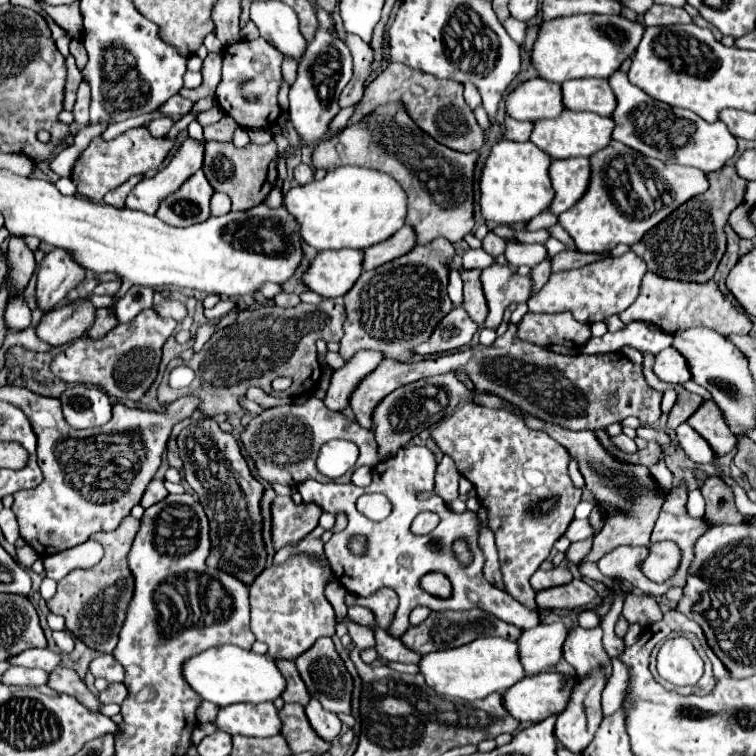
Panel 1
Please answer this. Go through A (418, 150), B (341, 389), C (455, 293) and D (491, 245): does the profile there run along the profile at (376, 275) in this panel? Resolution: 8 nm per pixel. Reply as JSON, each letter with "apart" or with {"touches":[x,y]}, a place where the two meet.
{"A":{"touches":[436,239]},"B":{"touches":[367,349]},"C":{"touches":[447,289]},"D":"apart"}

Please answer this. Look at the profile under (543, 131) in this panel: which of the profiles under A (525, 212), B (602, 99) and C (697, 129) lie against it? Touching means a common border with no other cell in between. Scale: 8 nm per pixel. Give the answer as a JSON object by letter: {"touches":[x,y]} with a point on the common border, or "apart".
{"A":{"touches":[540,148]},"B":{"touches":[588,111]},"C":{"touches":[613,128]}}

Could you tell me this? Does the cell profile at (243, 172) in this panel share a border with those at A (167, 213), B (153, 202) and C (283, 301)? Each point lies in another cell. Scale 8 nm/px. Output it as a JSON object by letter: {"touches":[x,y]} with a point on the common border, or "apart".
{"A":{"touches":[207,180]},"B":{"touches":[204,154]},"C":"apart"}

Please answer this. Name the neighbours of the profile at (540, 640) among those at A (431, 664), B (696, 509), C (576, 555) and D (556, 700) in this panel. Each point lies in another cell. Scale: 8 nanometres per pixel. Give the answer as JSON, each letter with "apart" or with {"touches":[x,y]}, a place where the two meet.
{"A":{"touches":[520,658]},"B":"apart","C":"apart","D":{"touches":[541,672]}}

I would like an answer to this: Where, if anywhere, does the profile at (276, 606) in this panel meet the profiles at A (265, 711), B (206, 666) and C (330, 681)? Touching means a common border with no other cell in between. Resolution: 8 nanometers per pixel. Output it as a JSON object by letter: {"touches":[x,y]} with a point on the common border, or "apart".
{"A":"apart","B":{"touches":[270,657]},"C":{"touches":[311,646]}}

